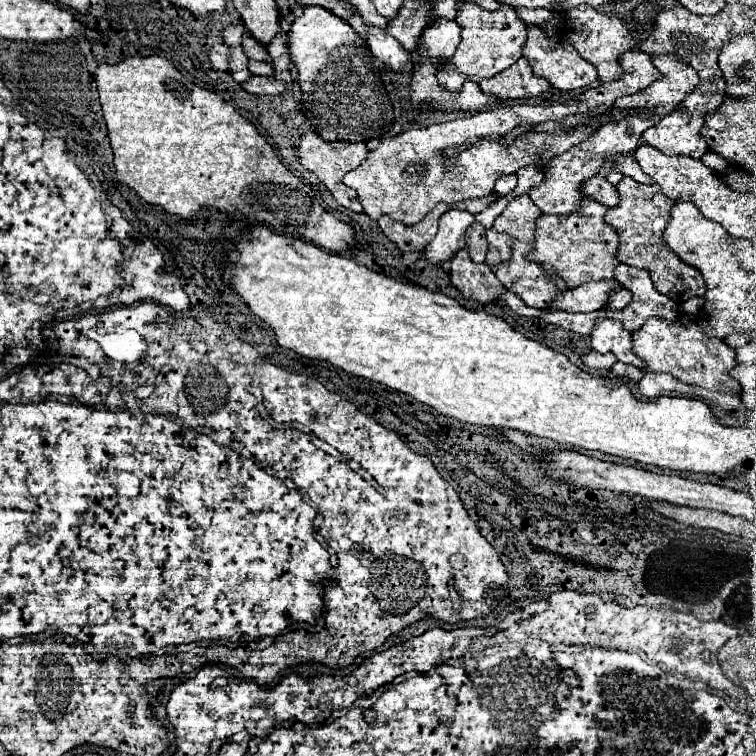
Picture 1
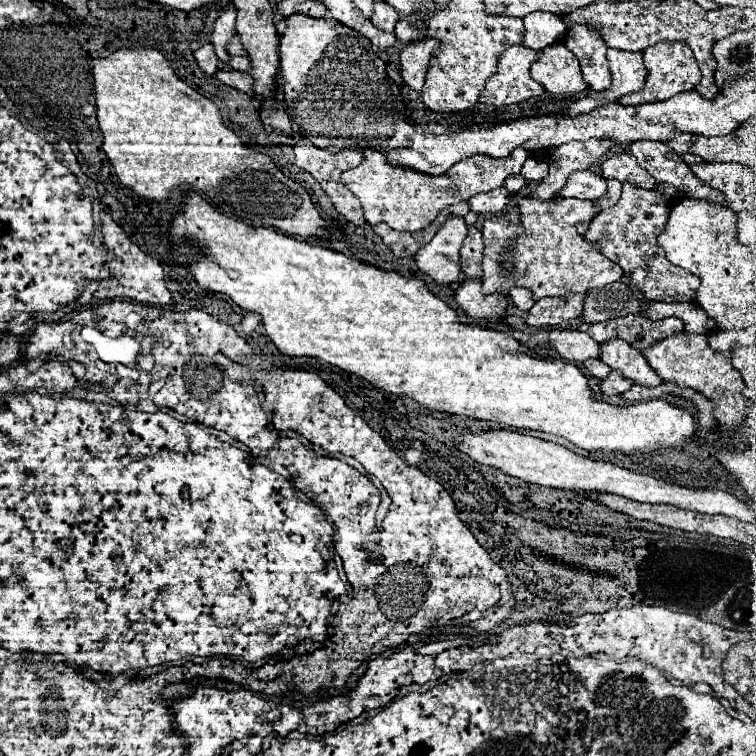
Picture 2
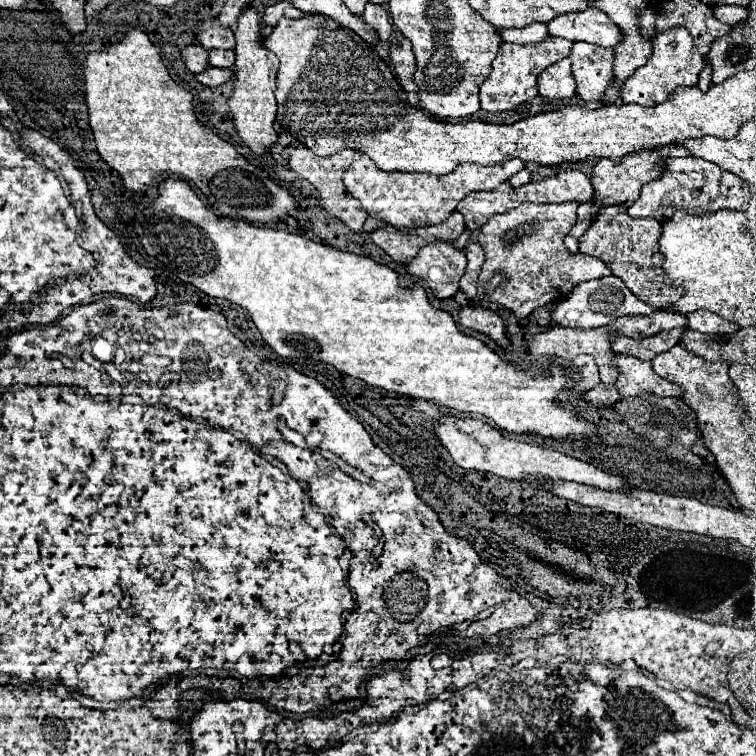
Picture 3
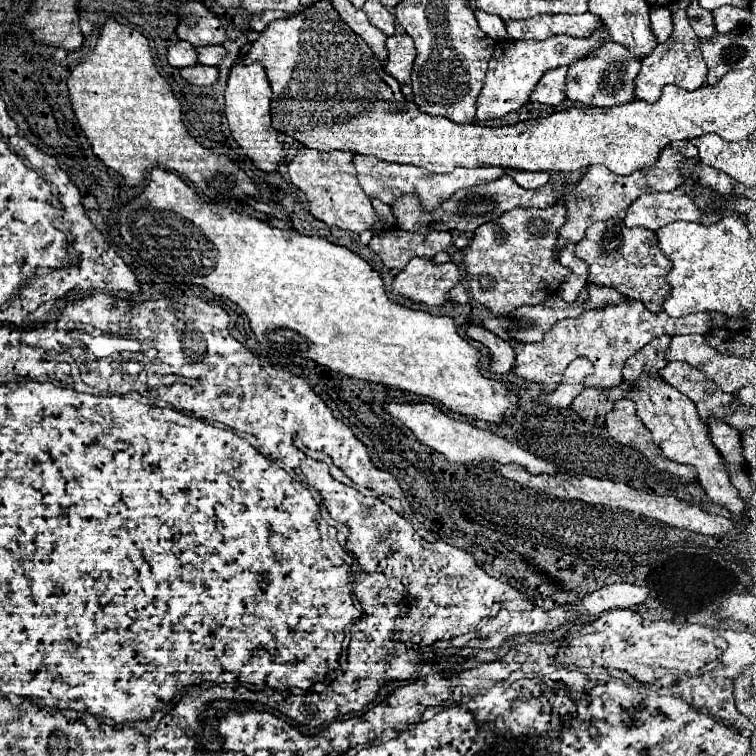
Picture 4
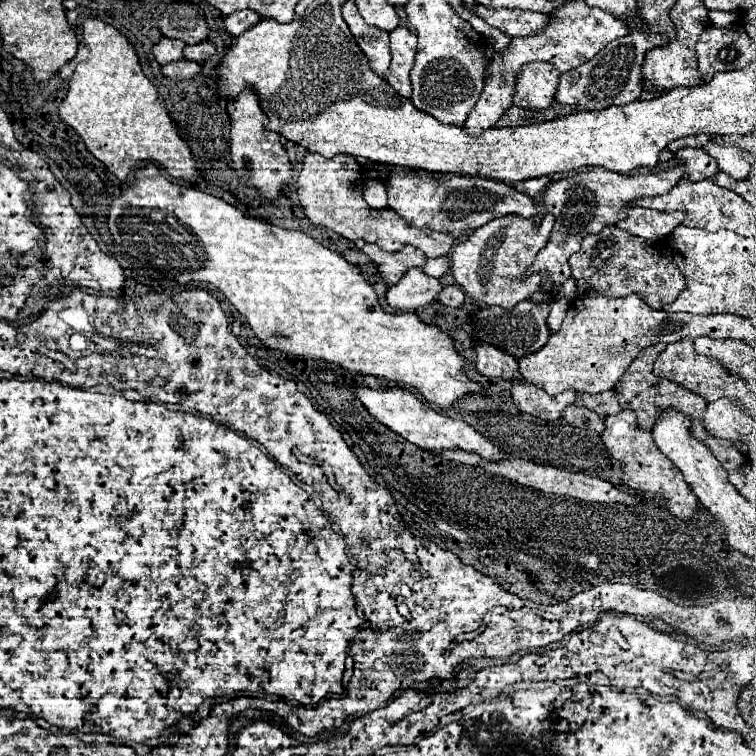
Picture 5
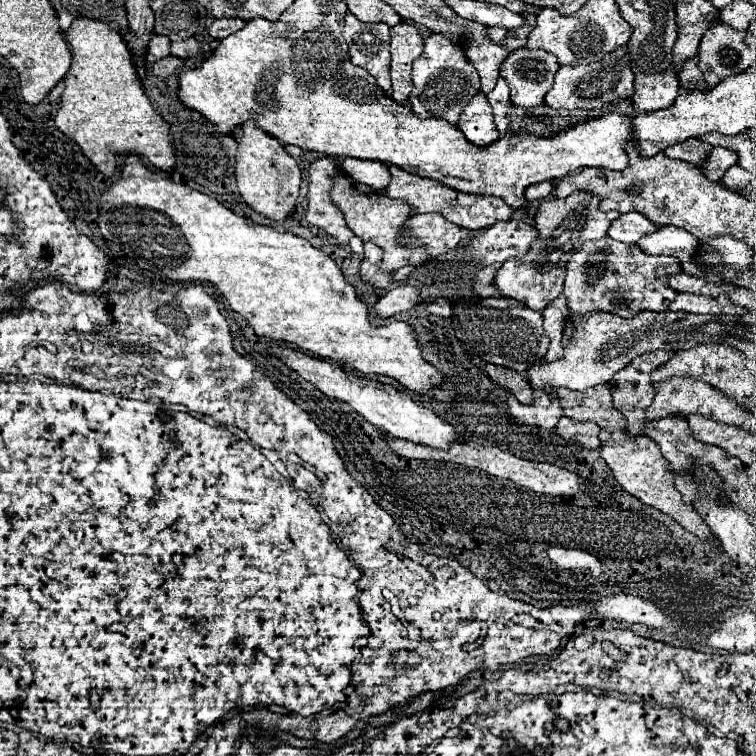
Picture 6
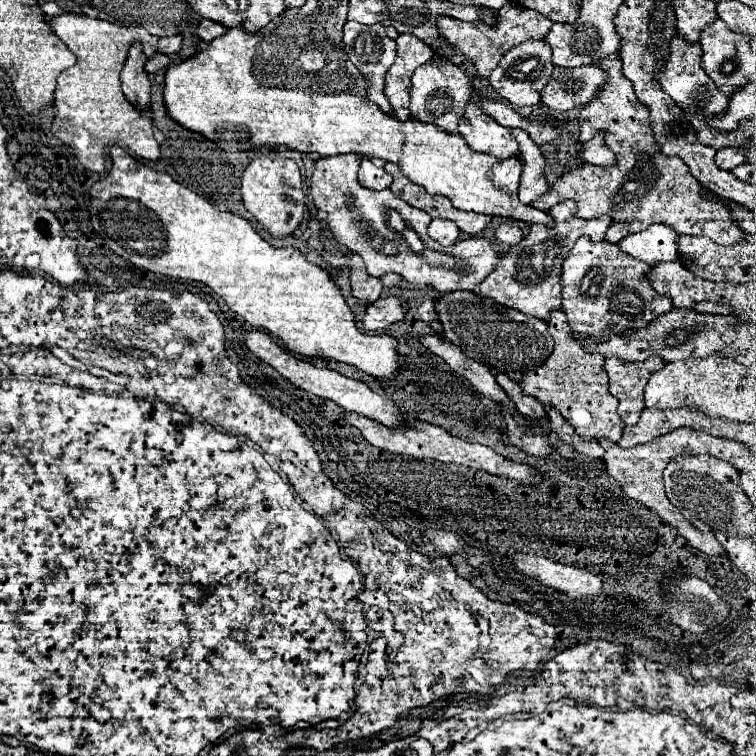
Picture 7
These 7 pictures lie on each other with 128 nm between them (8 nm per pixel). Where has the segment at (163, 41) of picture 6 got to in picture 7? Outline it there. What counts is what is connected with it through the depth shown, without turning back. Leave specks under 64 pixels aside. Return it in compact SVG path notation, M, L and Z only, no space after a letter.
M66 12L48 20L50 30L72 50L76 64L58 76L56 84L56 118L52 132L64 144L74 150L78 162L92 172L106 170L106 150L110 142L118 142L138 158L158 160L160 148L152 134L152 120L136 112L120 90L120 72L128 50L134 42L143 42L142 52L146 56L156 54L158 38L138 25L118 26L106 20L94 20L86 14Z

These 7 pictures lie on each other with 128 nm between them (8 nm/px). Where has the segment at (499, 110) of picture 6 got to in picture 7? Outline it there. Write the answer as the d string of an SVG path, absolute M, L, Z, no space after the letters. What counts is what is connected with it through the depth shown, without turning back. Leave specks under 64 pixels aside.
M512 130L512 136L518 140L524 162L524 172L520 180L520 200L524 204L530 204L540 194L548 192L548 182L544 175L544 154L532 140L528 140L528 136L522 130Z

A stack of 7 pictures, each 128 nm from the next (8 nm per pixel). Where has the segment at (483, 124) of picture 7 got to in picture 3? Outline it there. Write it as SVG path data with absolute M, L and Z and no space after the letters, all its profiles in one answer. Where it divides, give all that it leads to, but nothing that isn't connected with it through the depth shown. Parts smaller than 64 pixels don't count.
M546 38L544 42L538 44L502 44L498 56L492 62L490 76L478 88L482 110L506 112L538 96L538 88L536 88L538 74L546 70L550 64L566 58L572 50L572 44L574 44L572 40L564 40L564 38Z

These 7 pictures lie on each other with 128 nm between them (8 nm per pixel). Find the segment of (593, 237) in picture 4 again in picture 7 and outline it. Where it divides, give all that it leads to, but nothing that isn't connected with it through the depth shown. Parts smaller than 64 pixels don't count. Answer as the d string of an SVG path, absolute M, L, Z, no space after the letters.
M580 238L562 264L562 310L574 334L606 338L612 332L624 334L646 328L656 316L672 310L672 300L652 290L646 272L654 264L644 264L620 252L610 242L590 242Z

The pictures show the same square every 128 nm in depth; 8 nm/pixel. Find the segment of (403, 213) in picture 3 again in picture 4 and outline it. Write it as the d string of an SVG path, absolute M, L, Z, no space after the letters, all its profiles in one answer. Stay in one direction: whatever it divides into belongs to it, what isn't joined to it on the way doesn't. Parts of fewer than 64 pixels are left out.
M356 156L354 158L354 166L358 170L358 180L364 188L364 192L370 198L380 198L386 204L392 204L394 200L398 200L400 196L404 196L406 192L416 192L422 206L432 210L436 206L440 206L444 200L448 200L456 190L460 188L472 188L478 184L488 184L498 180L500 176L504 176L506 172L514 174L512 170L506 168L498 168L498 166L482 166L482 168L454 168L450 174L432 174L426 168L420 166L400 166L400 164L390 164L384 160L376 160L374 156Z

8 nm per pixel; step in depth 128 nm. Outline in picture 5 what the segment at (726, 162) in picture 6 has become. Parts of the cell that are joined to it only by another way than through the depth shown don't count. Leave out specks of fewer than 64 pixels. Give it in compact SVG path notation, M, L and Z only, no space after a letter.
M684 148L684 150L676 152L674 158L682 160L684 164L674 166L662 174L624 176L624 174L616 174L616 172L610 172L604 168L592 168L590 172L582 172L568 180L550 184L546 188L546 192L542 194L542 204L546 206L546 212L556 218L556 222L552 228L552 236L548 238L548 244L538 252L532 268L528 268L528 272L542 272L542 276L544 276L544 280L540 284L540 292L536 292L536 296L530 296L528 300L544 302L544 300L554 298L558 294L558 290L562 288L562 284L570 278L568 258L570 258L570 254L580 250L582 238L588 234L602 232L602 228L624 220L624 216L628 216L628 210L630 210L628 202L632 202L636 198L644 198L644 196L666 194L684 176L698 182L698 180L716 176L720 172L716 160L712 160L708 156L708 152L704 152L702 148Z

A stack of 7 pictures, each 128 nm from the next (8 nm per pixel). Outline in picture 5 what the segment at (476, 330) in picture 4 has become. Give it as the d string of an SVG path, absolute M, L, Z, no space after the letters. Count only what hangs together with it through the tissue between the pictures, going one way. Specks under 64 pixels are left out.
M478 344L476 354L478 354L476 370L482 376L522 382L522 376L518 372L518 362L512 356L508 356L506 352L500 352L498 348L492 348L492 346L486 346L486 344L484 346Z

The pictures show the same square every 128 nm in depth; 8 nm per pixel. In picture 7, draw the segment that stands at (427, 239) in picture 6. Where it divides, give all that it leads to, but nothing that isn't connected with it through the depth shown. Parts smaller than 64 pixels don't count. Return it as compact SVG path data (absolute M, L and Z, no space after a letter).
M434 218L428 226L428 234L432 240L440 242L442 246L450 246L456 242L458 232L456 232L456 224L452 224L452 220L442 220L442 218Z

